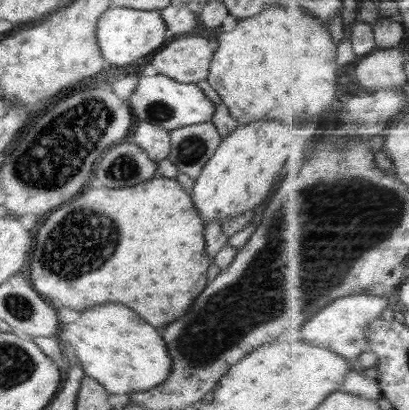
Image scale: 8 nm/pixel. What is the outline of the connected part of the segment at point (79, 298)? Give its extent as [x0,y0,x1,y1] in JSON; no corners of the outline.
[29,178,213,326]

